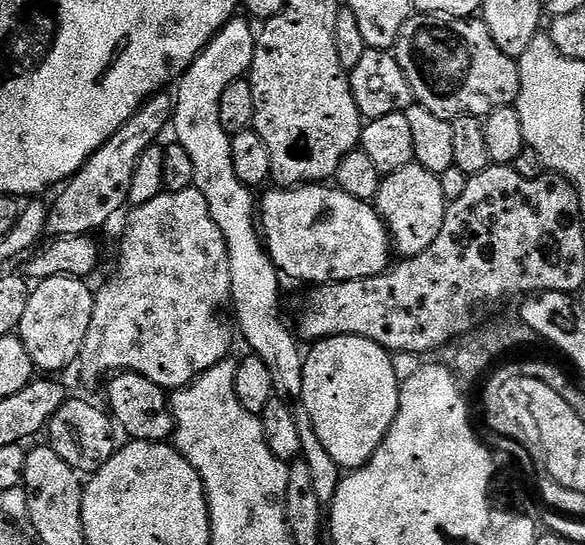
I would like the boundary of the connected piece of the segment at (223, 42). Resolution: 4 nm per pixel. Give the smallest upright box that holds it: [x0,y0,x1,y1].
[170,17,342,505]

